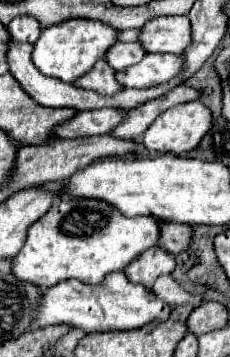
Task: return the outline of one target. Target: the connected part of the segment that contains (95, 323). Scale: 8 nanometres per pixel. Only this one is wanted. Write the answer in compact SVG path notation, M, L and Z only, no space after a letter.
M113 272L97 286L89 286L77 280L65 280L57 286L45 288L39 302L39 314L35 324L41 328L51 324L69 324L85 332L109 332L135 330L155 320L165 322L169 320L169 314L169 304L159 300L149 288L129 282L129 278L125 278L125 272Z

